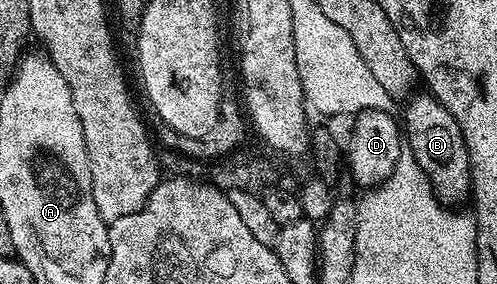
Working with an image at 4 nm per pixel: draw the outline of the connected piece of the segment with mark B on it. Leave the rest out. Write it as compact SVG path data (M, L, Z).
M428 93L416 95L404 104L403 135L407 140L408 150L412 151L423 173L427 173L437 198L446 205L461 205L457 203L464 199L466 202L471 195L471 168L463 133L455 117L451 117L451 113L447 113L447 109L443 109L437 99Z

